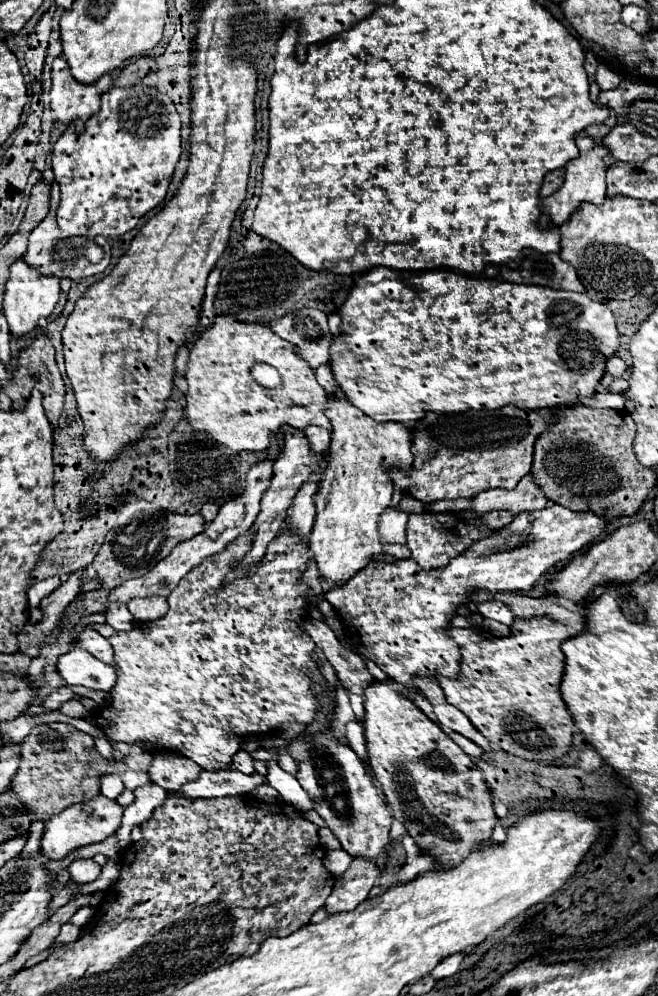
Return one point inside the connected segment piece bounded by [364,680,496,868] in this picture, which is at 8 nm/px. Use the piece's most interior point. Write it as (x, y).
(433, 788)

